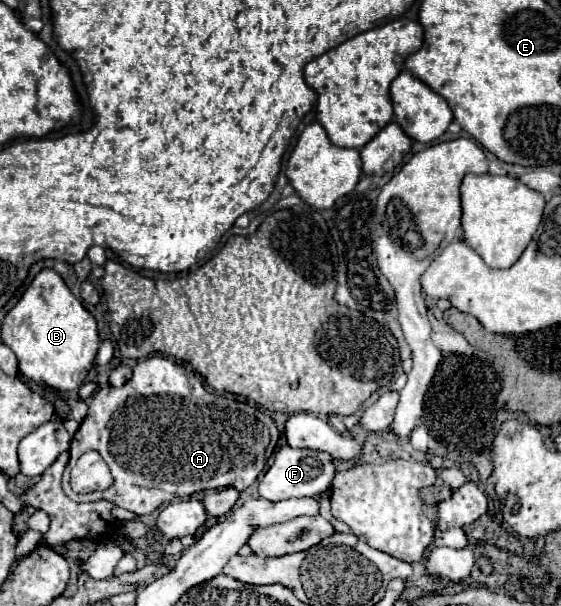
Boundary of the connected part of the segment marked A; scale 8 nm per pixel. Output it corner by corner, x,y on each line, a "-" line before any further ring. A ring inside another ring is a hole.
152,356
140,360
134,366
134,376
124,386
108,386
94,392
88,404
88,416
84,418
72,440
70,462
64,470
62,488
74,502
109,500
116,502
116,506
136,514
152,514
158,506
174,498
188,498
200,490
224,486
234,486
238,490
248,488
264,470
266,460
274,452
278,438
280,432
276,428
276,422
260,408
250,406
246,402
238,402
234,398
210,394
202,386
200,374
196,374
194,370
170,358
-
88,448
98,450
100,456
108,462
110,472
114,476
112,490
85,495
70,490
70,468
84,452
88,452

